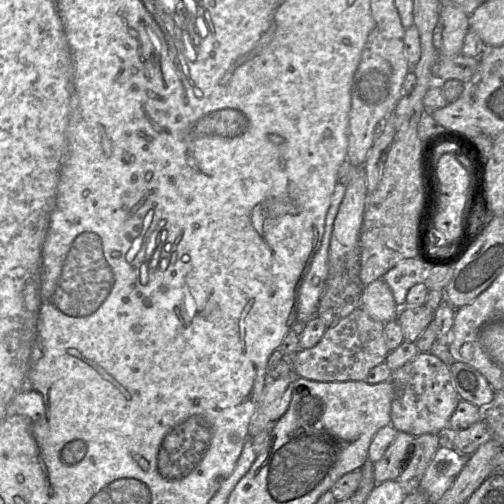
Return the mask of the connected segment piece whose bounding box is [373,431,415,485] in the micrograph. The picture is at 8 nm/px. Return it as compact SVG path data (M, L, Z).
M397 431L382 458L373 463L376 485L386 480L397 480L408 460L414 439L415 437L409 433Z

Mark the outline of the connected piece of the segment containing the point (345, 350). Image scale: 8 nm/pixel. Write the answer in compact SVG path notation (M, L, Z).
M358 307L337 324L328 327L322 339L314 347L300 348L293 356L289 356L293 370L299 377L320 382L364 381L372 368L385 362L390 352L385 343L384 325L369 317L362 307Z

